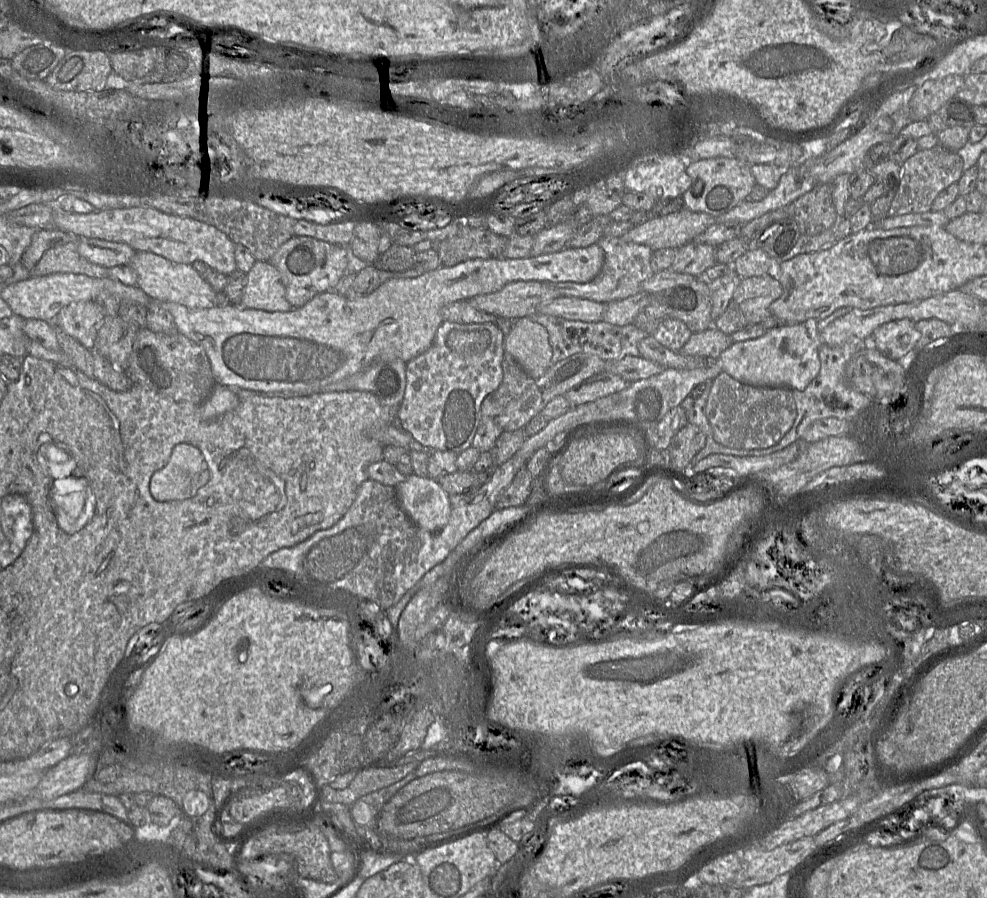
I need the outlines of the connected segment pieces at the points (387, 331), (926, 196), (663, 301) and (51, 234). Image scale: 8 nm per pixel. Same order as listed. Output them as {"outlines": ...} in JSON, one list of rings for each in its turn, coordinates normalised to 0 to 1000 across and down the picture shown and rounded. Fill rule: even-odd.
{"outlines":[[[[603,271],[593,276],[572,275],[546,285],[525,288],[482,287],[458,297],[446,296],[419,310],[394,311],[377,326],[360,333],[331,324],[321,327],[308,341],[291,347],[252,344],[229,336],[203,345],[191,344],[176,336],[162,337],[175,352],[180,370],[207,388],[219,428],[264,439],[317,439],[333,428],[363,415],[380,402],[406,400],[413,404],[430,393],[438,384],[443,366],[450,357],[447,345],[455,337],[503,325],[522,313],[596,315],[607,305],[611,293],[612,280]]],[[[951,160],[943,166],[930,167],[922,174],[912,187],[912,204],[903,225],[899,241],[933,238],[943,234],[950,216],[966,204],[970,204],[976,194],[976,179],[966,168]]],[[[712,305],[699,315],[684,318],[669,326],[659,327],[662,329],[659,339],[656,340],[641,357],[644,364],[656,372],[662,372],[667,362],[672,356],[678,354],[690,356],[701,371],[710,370],[722,363],[719,323],[716,313],[712,311]]],[[[61,255],[37,256],[32,264],[30,273],[24,280],[21,292],[31,303],[48,278],[54,274],[78,268],[79,265],[74,259],[65,258]]]]}

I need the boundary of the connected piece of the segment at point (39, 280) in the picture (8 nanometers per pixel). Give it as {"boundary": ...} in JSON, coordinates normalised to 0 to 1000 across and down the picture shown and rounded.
{"boundary":[[[54,304],[42,308],[29,308],[7,317],[1,325],[1,332],[8,339],[14,351],[25,356],[37,355],[54,359],[63,343],[79,335],[96,334],[100,326],[110,326],[122,335],[131,335],[150,342],[154,333],[139,317],[129,318],[121,312],[107,310],[93,310],[83,305]]]}

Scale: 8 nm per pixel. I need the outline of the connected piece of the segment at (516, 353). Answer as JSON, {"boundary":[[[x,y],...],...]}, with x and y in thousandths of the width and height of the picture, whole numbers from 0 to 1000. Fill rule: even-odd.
{"boundary":[[[537,353],[520,357],[516,372],[511,376],[511,391],[541,423],[559,406],[555,370]]]}

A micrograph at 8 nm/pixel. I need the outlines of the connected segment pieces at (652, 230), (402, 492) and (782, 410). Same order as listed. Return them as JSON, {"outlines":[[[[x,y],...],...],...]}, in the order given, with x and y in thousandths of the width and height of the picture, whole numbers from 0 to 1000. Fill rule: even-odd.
{"outlines":[[[[693,231],[689,235],[663,242],[651,249],[643,251],[626,265],[655,273],[662,280],[671,276],[687,277],[701,269],[724,248],[725,242],[712,236],[702,236]]],[[[417,528],[400,543],[406,566],[426,588],[441,591],[454,582],[457,572],[455,551],[443,533]]],[[[733,413],[722,422],[714,462],[726,493],[745,500],[773,500],[787,494],[801,478],[807,457],[801,433],[753,428]]]]}

